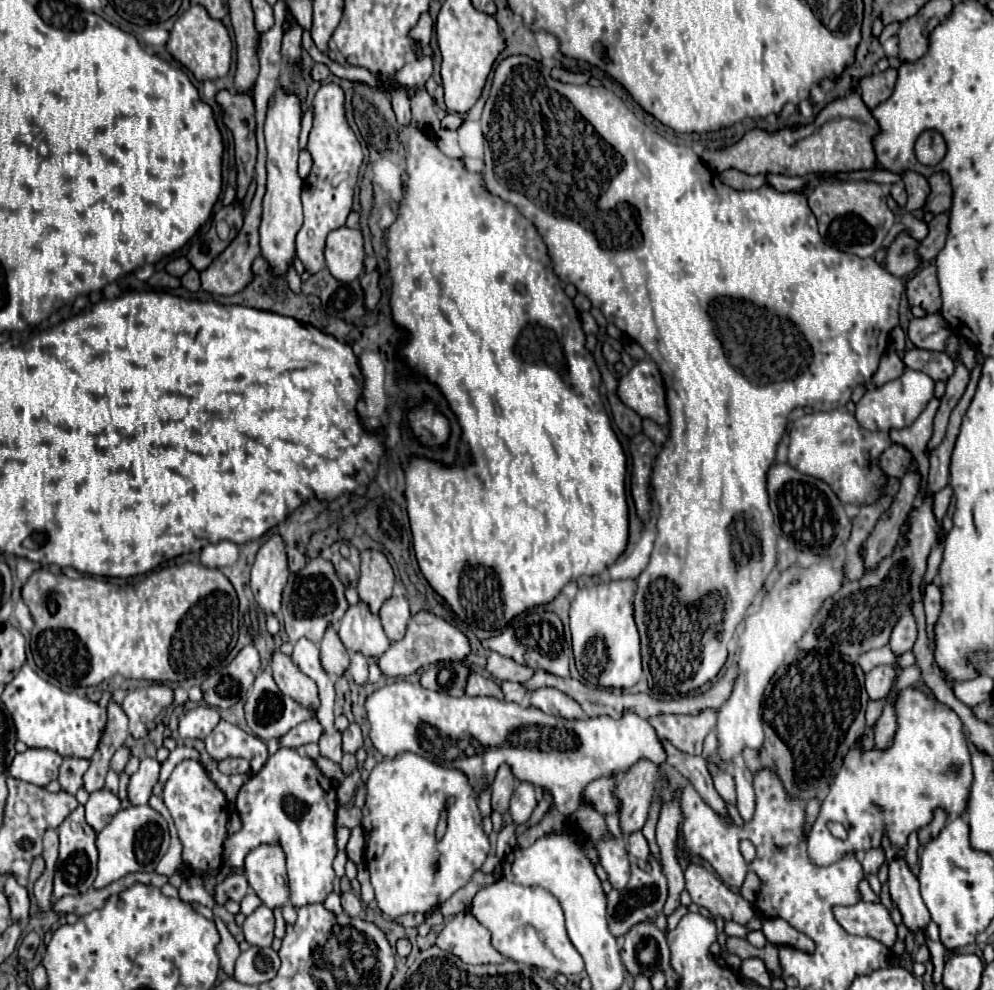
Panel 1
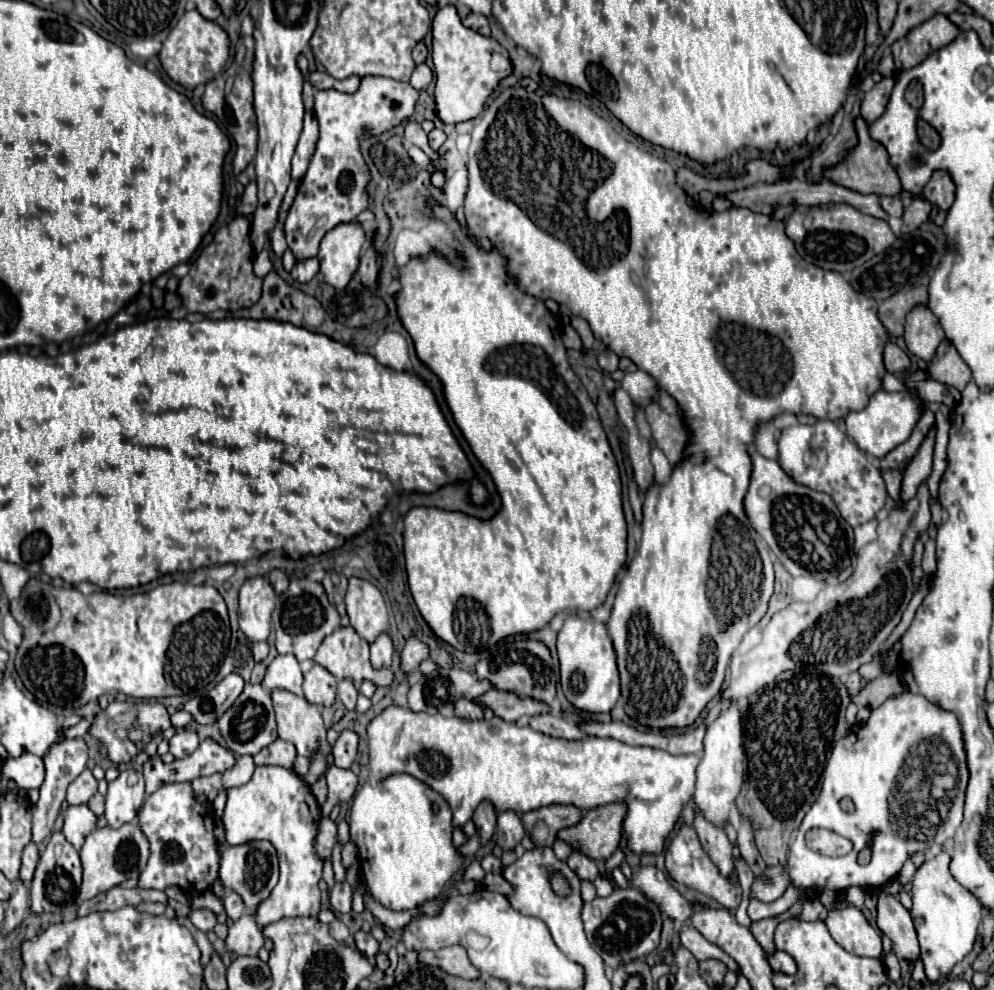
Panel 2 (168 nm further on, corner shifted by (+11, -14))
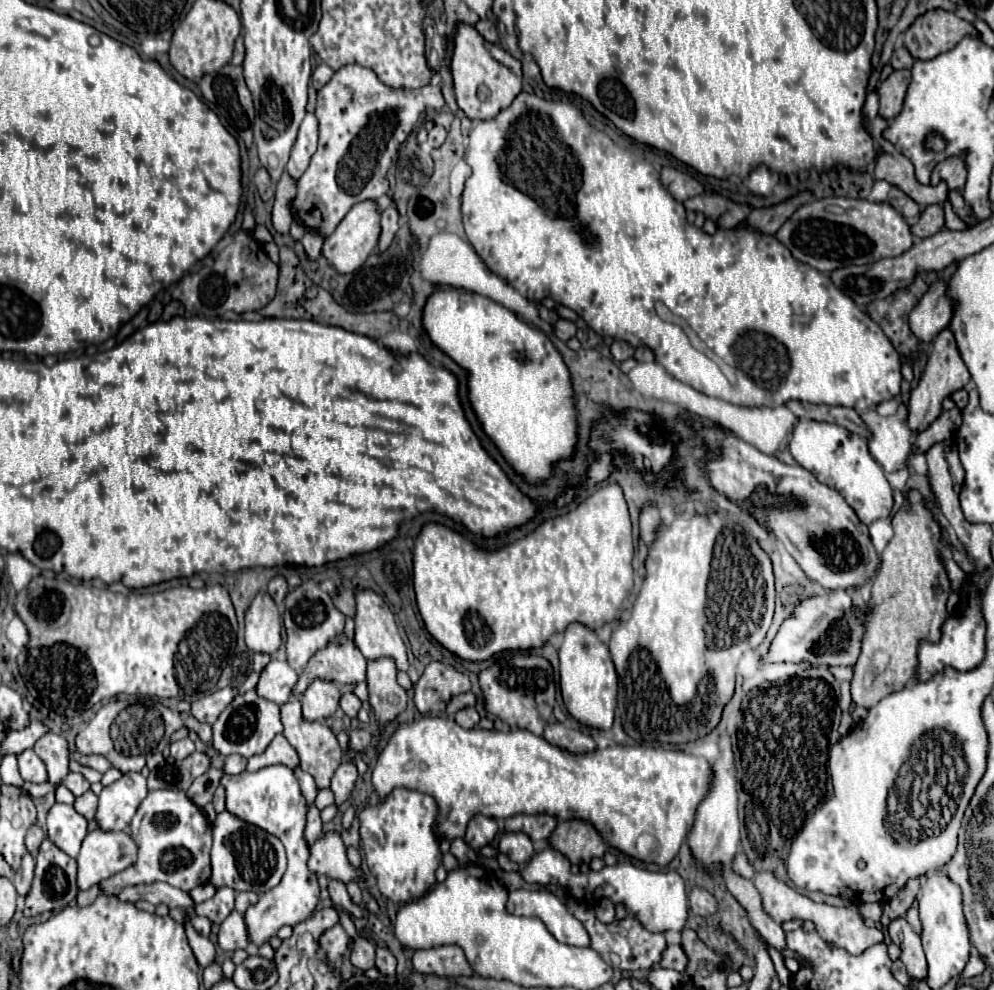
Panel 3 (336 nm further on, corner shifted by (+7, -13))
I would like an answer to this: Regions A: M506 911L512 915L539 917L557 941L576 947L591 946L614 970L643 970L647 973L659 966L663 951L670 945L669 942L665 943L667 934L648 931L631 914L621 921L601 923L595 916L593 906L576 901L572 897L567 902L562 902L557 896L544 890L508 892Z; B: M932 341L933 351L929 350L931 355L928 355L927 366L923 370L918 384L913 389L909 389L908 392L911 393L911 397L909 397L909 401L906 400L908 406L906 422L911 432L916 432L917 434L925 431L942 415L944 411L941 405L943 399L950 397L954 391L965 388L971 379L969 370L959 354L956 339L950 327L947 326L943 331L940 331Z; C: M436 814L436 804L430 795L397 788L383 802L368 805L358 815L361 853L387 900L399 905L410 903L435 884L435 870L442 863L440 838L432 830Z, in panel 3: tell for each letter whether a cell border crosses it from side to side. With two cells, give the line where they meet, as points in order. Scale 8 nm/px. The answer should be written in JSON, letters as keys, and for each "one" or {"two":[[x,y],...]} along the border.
{"A":{"two":[[566,902],[565,906],[586,931],[590,945]]},"B":"one","C":"one"}

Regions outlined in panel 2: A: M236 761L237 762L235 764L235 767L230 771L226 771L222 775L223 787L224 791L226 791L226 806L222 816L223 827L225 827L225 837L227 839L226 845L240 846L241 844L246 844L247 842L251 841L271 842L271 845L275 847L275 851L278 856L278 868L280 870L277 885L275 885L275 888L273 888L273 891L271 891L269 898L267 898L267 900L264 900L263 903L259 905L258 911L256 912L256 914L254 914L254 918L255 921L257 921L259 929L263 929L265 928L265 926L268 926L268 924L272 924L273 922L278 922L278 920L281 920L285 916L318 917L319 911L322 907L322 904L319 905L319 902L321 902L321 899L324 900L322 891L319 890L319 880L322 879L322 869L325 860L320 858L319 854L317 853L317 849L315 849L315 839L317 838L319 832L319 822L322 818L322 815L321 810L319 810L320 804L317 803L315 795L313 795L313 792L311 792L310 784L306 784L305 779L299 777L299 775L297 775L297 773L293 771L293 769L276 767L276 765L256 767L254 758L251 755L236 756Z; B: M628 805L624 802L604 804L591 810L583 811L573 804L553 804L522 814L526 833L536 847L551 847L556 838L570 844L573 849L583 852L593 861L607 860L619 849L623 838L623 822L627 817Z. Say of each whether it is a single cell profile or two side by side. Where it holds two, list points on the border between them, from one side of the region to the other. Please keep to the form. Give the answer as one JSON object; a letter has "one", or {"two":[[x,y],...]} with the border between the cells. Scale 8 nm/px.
{"A":{"two":[[256,767],[252,776],[245,783],[231,787],[226,791]]},"B":{"two":[[585,811],[582,818],[574,826],[561,829],[556,834],[556,837]]}}

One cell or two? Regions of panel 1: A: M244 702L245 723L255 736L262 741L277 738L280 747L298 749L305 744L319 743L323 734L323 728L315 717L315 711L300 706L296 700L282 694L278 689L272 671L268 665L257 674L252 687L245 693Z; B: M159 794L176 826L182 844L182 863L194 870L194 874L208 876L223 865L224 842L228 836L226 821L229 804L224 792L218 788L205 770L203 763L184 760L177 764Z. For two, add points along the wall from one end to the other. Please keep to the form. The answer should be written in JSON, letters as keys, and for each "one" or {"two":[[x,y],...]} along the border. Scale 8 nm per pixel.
{"A":{"two":[[314,717],[309,717],[294,725],[278,739]]},"B":"one"}

